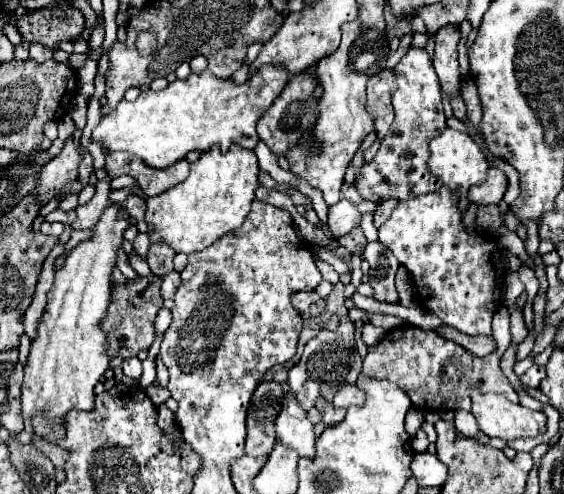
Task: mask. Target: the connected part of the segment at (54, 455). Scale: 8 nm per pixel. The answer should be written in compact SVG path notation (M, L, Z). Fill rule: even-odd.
M32 435L32 445L38 449L38 451L42 451L58 469L62 469L64 467L64 463L66 463L66 459L68 459L68 451L64 451L62 447L58 447L58 445L50 445L50 443L46 443L44 439L40 439L38 435Z

